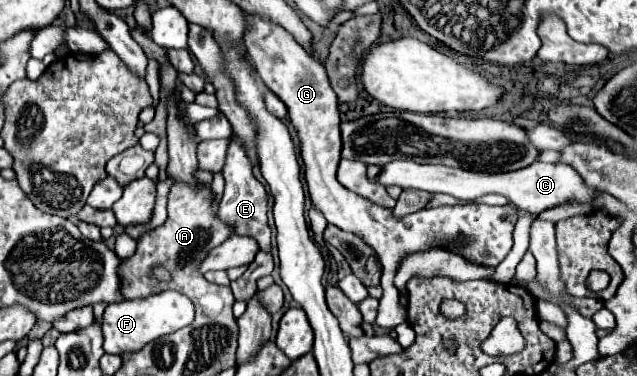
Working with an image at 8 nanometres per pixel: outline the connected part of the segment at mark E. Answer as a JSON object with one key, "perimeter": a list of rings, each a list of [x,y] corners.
{"perimeter":[[[236,136],[230,138],[222,176],[226,180],[226,188],[224,188],[218,216],[234,228],[234,234],[252,236],[258,242],[260,250],[270,250],[270,226],[268,226],[268,218],[266,218],[268,194],[266,194],[266,188],[254,178],[252,164],[250,164],[250,160],[248,160],[248,156],[246,156],[246,152]]]}

